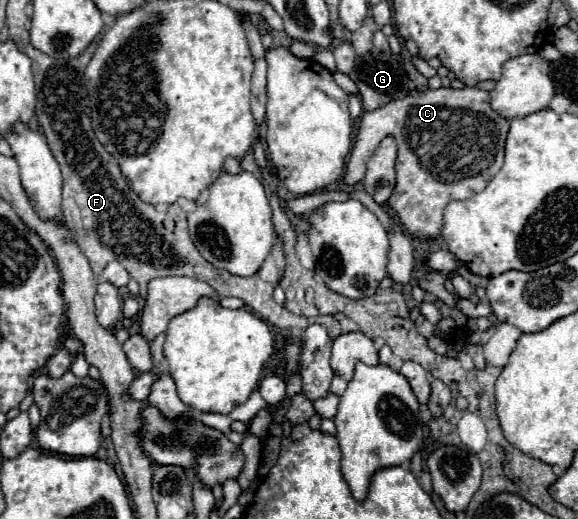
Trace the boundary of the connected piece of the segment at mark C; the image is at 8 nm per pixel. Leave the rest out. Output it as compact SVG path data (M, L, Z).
M476 87L464 89L426 89L426 91L410 91L404 99L396 99L376 111L364 113L358 125L356 145L352 149L350 161L346 165L344 181L354 185L362 181L366 173L366 163L380 141L392 135L398 141L398 181L394 187L388 205L396 211L400 223L410 235L434 239L442 229L442 211L454 199L470 199L474 193L482 191L490 179L500 171L504 161L504 143L508 135L510 121L496 115L488 103L488 91L480 91Z

